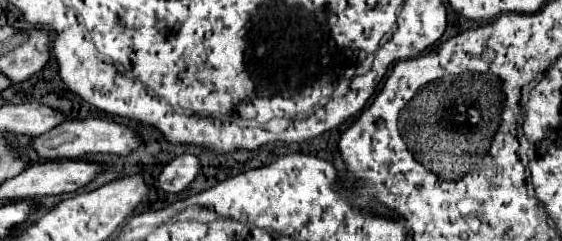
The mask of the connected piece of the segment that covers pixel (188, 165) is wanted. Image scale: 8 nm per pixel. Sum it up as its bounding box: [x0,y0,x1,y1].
[157,155,199,193]

